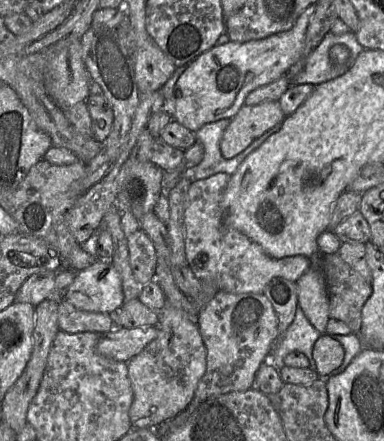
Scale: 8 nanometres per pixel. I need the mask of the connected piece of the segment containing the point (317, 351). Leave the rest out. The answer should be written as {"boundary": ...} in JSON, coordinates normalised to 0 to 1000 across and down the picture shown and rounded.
{"boundary":[[[839,757],[818,778],[813,807],[831,855],[854,857],[893,823],[898,794],[878,769]]]}

